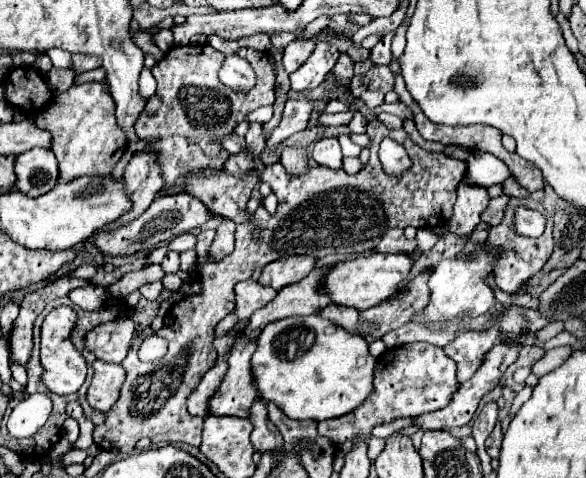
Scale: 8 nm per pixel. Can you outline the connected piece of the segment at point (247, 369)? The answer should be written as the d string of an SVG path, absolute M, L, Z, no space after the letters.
M240 332L232 344L228 356L228 374L224 376L218 392L210 400L210 414L214 416L238 416L246 418L252 400L256 398L256 384L252 380L252 352L256 340L244 340Z

